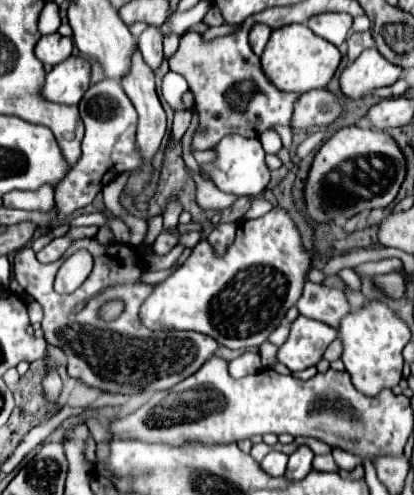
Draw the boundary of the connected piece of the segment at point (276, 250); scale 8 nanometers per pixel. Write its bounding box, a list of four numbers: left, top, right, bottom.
[140,209,310,349]

